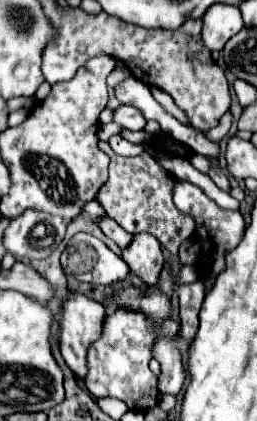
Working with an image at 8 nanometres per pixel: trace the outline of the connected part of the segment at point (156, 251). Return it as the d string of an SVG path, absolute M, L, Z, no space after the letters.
M136 234L132 244L122 250L122 258L128 262L130 270L150 288L158 284L158 276L164 268L164 254L160 242L150 234Z

